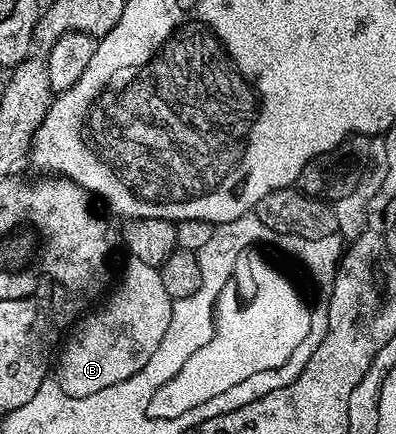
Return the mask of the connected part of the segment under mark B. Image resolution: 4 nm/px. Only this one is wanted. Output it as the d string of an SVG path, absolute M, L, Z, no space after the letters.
M131 258L128 263L123 270L123 279L120 280L119 287L115 291L113 291L114 289L110 291L111 299L96 314L88 313L70 331L69 337L62 343L61 353L54 363L53 373L49 378L49 381L56 386L57 392L74 398L97 396L103 390L109 390L112 387L123 385L123 382L132 381L135 377L139 377L147 366L150 366L155 354L158 353L160 344L165 341L165 336L169 332L169 324L173 324L175 310L173 309L173 299L163 287L163 275L156 267L141 264L141 260L136 258Z

